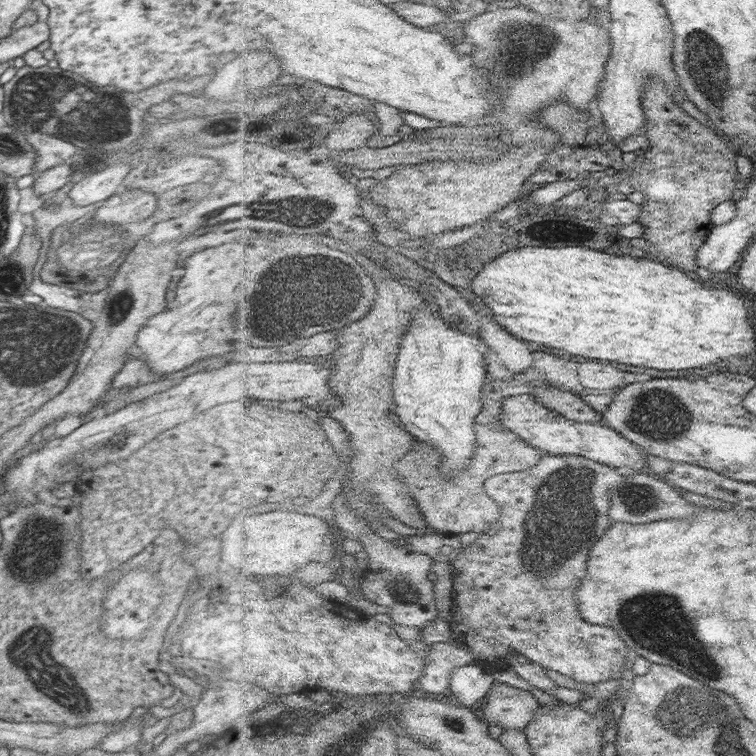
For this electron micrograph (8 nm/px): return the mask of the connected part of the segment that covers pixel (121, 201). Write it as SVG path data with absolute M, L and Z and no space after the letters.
M120 190L96 208L94 221L121 226L149 218L156 210L156 196L140 190Z

